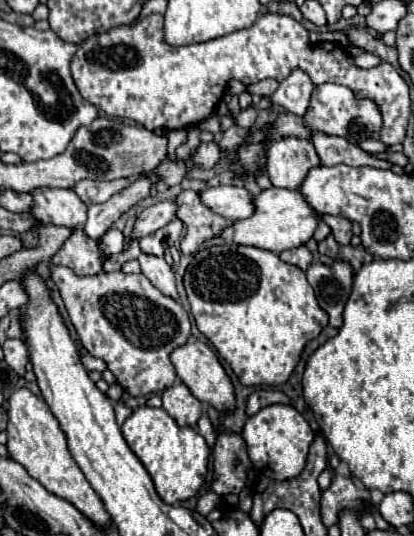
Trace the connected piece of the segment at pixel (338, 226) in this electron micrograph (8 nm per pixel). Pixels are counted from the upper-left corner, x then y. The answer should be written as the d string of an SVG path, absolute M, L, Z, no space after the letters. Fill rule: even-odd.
M324 214L322 220L332 228L332 234L334 234L334 238L338 240L338 244L342 244L342 246L350 244L350 240L352 240L352 222L350 222L348 218Z

